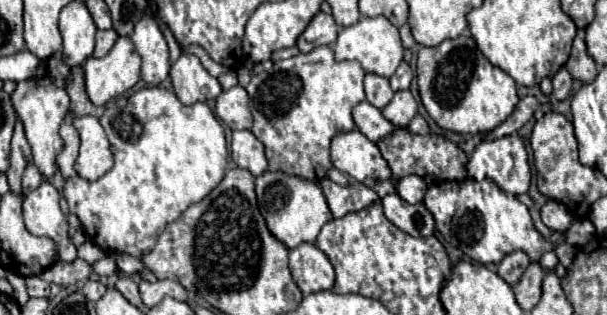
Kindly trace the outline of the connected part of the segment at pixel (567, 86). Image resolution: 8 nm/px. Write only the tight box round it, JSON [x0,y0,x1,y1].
[552,67,572,101]

